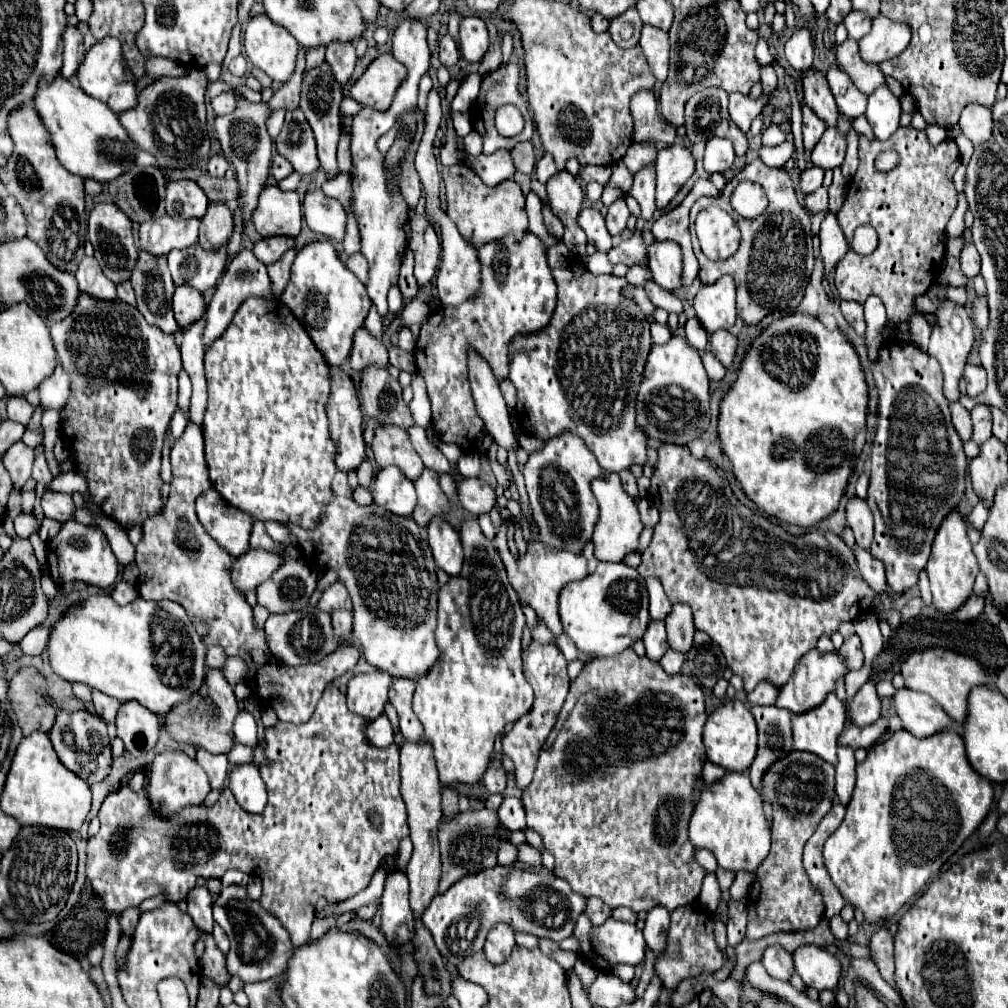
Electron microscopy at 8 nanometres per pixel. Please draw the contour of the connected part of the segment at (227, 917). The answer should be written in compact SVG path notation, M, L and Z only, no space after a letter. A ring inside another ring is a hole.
M228 886L222 890L218 900L214 902L214 920L224 928L230 938L230 952L226 954L226 968L230 976L238 976L244 984L248 984L270 980L286 970L286 962L294 952L288 932L272 914L262 910L258 902L248 900L242 886ZM246 942L262 942L262 948L254 948L256 944Z

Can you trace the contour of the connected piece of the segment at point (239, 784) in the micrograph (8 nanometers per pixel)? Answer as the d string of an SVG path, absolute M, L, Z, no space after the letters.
M236 764L228 774L228 788L236 796L238 804L254 814L260 814L266 806L266 786L260 778L258 766L254 764Z

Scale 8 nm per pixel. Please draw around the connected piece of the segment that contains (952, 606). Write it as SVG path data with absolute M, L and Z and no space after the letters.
M960 510L948 514L948 518L944 518L944 522L940 524L940 530L936 532L932 542L932 552L930 552L926 572L932 588L932 606L942 614L958 610L966 602L968 594L972 594L972 584L978 574L978 562L972 550L972 542L968 538L966 518L962 516Z

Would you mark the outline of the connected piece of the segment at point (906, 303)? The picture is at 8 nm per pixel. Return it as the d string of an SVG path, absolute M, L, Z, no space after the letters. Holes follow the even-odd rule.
M898 128L888 140L880 142L874 140L872 144L866 140L866 136L860 136L860 164L856 170L856 176L850 180L848 184L848 192L846 192L846 200L838 212L838 222L844 230L844 236L848 240L848 244L854 238L854 230L858 226L874 226L874 230L878 232L878 248L870 254L870 256L860 256L854 250L848 250L846 256L838 262L836 266L836 288L838 294L842 296L842 300L856 300L856 302L866 302L868 296L876 294L882 298L886 312L888 312L888 324L898 324L900 320L908 320L914 312L914 298L918 294L924 294L928 290L928 286L934 282L936 274L942 268L942 260L944 260L944 228L958 204L958 190L952 182L952 178L948 178L948 168L960 158L960 150L958 144L954 140L944 140L938 146L930 146L924 138L922 132L910 130L910 162L904 164L904 128ZM882 150L896 150L898 152L898 166L890 172L880 172L874 168L874 158L882 152ZM904 172L908 174L908 180L912 180L912 184L904 184Z

